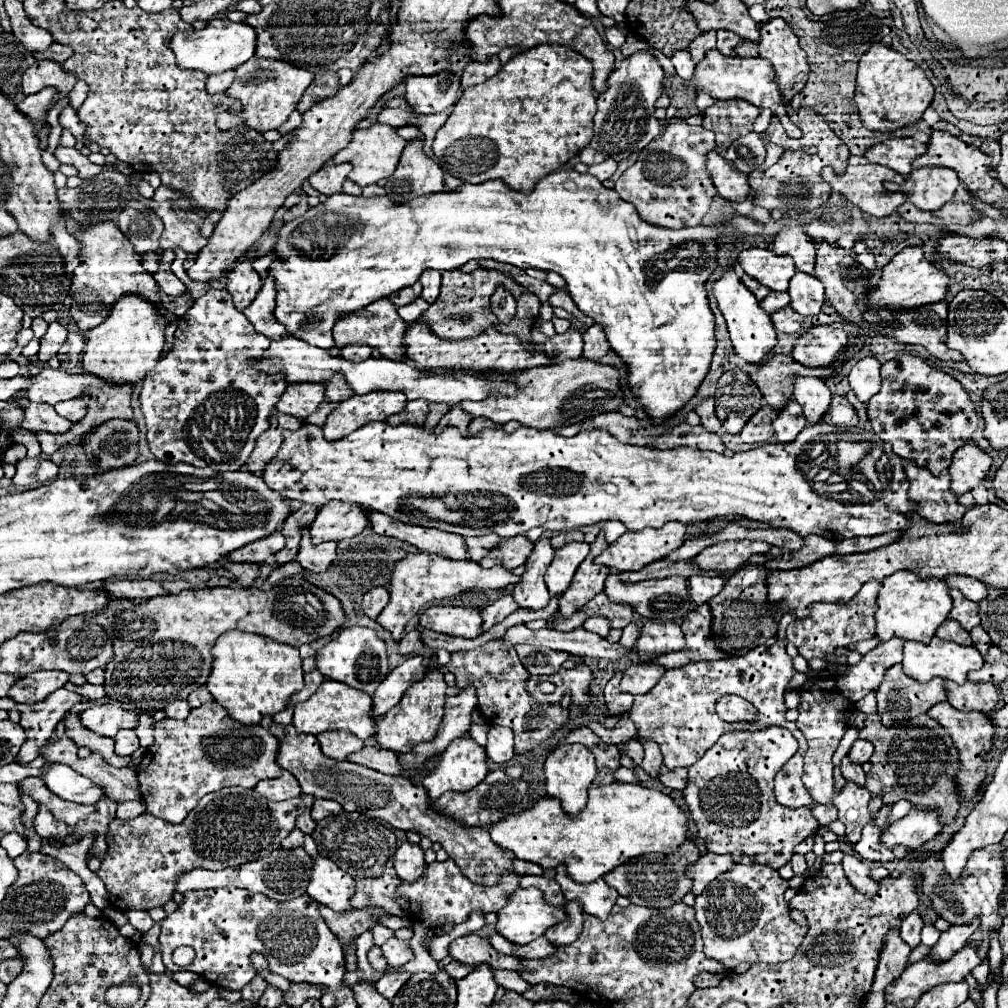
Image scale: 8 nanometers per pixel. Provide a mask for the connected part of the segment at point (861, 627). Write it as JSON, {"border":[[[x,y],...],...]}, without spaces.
{"border":[[[867,581],[861,591],[849,603],[815,603],[809,605],[809,617],[795,619],[787,627],[787,641],[799,649],[807,661],[811,659],[825,659],[833,655],[837,647],[849,647],[855,641],[871,639],[875,635],[875,609],[877,609],[877,595],[881,583]]]}

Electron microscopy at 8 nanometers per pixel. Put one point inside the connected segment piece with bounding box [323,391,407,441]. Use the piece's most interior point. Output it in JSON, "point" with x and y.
{"point":[359,410]}

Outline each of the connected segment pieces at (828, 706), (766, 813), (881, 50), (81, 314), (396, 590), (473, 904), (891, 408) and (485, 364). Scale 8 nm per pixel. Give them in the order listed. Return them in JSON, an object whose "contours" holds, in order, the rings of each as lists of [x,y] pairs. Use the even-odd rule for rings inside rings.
{"contours":[[[[893,637],[891,641],[879,643],[875,649],[871,649],[867,655],[857,665],[851,665],[847,669],[847,675],[833,675],[833,677],[811,677],[807,683],[799,689],[801,693],[801,703],[797,707],[799,719],[797,727],[803,731],[809,749],[805,753],[805,773],[803,773],[803,783],[807,791],[811,793],[815,803],[833,803],[833,797],[837,795],[835,791],[835,779],[833,779],[833,763],[831,757],[845,735],[845,723],[839,719],[839,711],[849,709],[849,703],[857,703],[861,697],[865,697],[869,691],[877,689],[883,681],[885,671],[891,665],[901,663],[903,659],[903,639]]],[[[779,725],[757,731],[727,731],[695,765],[689,767],[689,783],[683,789],[683,795],[699,829],[699,837],[707,845],[707,851],[731,853],[737,863],[767,865],[771,869],[779,869],[791,859],[795,845],[799,845],[809,833],[819,827],[815,817],[811,815],[811,807],[789,809],[779,805],[773,797],[775,771],[779,771],[783,763],[787,763],[787,757],[791,757],[791,753],[795,751],[795,737],[787,729],[779,729]]],[[[875,43],[861,57],[859,71],[857,71],[855,103],[859,107],[861,121],[867,129],[895,131],[899,127],[911,125],[917,119],[921,119],[931,99],[933,99],[933,85],[925,77],[923,69],[919,69],[913,61],[909,61],[905,55],[901,55],[893,47]]],[[[67,217],[67,227],[79,241],[79,259],[81,265],[73,271],[73,283],[71,283],[71,295],[73,295],[73,305],[71,305],[71,317],[77,323],[79,329],[93,329],[103,319],[109,315],[111,305],[127,295],[135,293],[141,295],[153,303],[159,303],[159,287],[155,279],[143,269],[141,265],[141,255],[135,253],[131,241],[123,237],[121,229],[113,221],[99,221],[95,225],[83,227],[77,221],[71,221]],[[85,291],[95,291],[95,293],[85,293]]],[[[407,553],[407,557],[403,557],[395,563],[395,569],[393,569],[393,575],[391,575],[391,597],[389,597],[387,607],[379,613],[377,621],[387,631],[391,631],[395,641],[399,641],[407,621],[413,615],[417,615],[417,611],[425,603],[439,601],[439,599],[445,599],[445,597],[453,597],[461,591],[471,591],[471,589],[473,591],[477,591],[477,589],[503,589],[503,587],[513,585],[517,581],[519,581],[519,577],[513,575],[511,571],[503,569],[503,567],[483,569],[475,561],[453,561],[453,559],[439,557],[439,555]]],[[[447,859],[447,861],[433,861],[427,865],[427,871],[423,877],[419,877],[413,883],[401,881],[399,889],[395,893],[399,893],[399,897],[405,897],[409,901],[409,919],[415,923],[423,923],[429,929],[441,929],[445,923],[463,923],[471,911],[479,909],[483,913],[489,911],[499,911],[507,905],[511,893],[515,893],[515,889],[519,889],[519,875],[515,871],[507,871],[499,877],[497,885],[477,885],[471,883],[461,869],[455,865],[455,861]]],[[[899,355],[881,365],[881,391],[867,403],[867,417],[875,435],[891,443],[893,451],[939,475],[949,467],[955,449],[971,441],[977,429],[977,411],[961,383],[929,367],[915,355]]],[[[413,321],[407,325],[403,345],[405,345],[407,359],[411,359],[411,363],[419,369],[461,367],[461,369],[471,369],[471,371],[515,373],[515,371],[525,371],[525,369],[537,367],[537,365],[549,365],[549,359],[545,357],[541,347],[537,347],[533,343],[531,349],[535,349],[537,355],[531,355],[529,349],[523,347],[517,337],[501,335],[495,327],[485,329],[479,337],[471,337],[471,339],[463,339],[463,341],[443,341],[441,337],[435,337],[435,333],[431,333],[431,329],[427,329],[427,325],[419,325],[419,321]]]]}

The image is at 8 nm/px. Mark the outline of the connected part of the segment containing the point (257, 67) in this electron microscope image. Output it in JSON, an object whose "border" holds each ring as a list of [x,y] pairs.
{"border":[[[251,57],[251,61],[239,65],[235,69],[235,81],[227,89],[227,93],[243,103],[241,115],[231,115],[231,113],[221,113],[217,117],[217,127],[219,129],[231,129],[233,125],[245,123],[257,131],[269,131],[269,129],[279,129],[289,115],[297,109],[297,103],[303,95],[303,91],[309,87],[313,81],[313,73],[299,69],[291,63],[277,61],[277,59],[257,59]]]}

